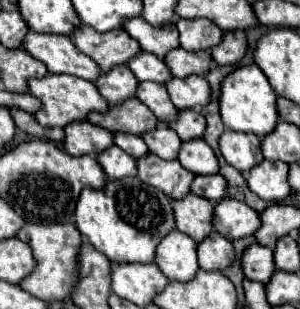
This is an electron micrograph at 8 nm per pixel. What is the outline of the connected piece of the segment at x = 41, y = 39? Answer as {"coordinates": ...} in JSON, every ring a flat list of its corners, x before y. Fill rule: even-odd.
{"coordinates":[[28,31,24,49,48,67,48,73,68,73,88,81,96,81,102,75,100,67,72,45,70,37,64,35,42,35]]}

